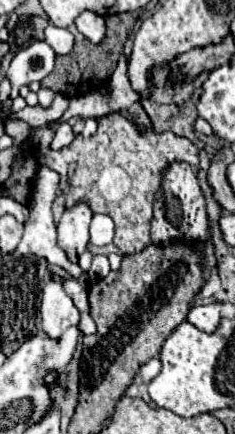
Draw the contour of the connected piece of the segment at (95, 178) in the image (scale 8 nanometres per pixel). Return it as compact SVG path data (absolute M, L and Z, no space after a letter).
M117 113L101 117L97 133L87 139L77 135L69 149L75 161L75 173L69 181L67 207L85 199L93 213L109 215L115 221L113 243L123 255L139 253L151 243L149 223L153 217L153 195L161 185L163 169L175 159L199 165L199 149L189 139L177 137L171 131L139 131L133 121Z

